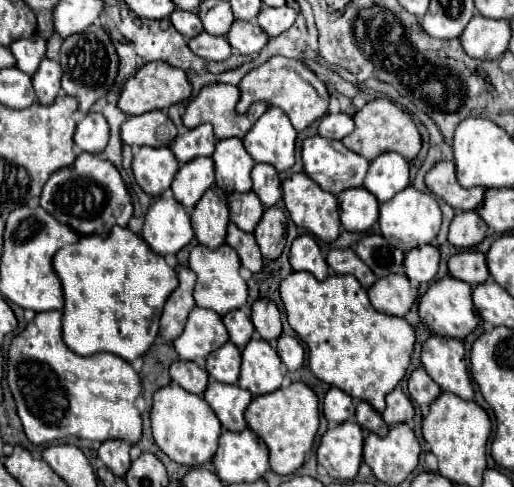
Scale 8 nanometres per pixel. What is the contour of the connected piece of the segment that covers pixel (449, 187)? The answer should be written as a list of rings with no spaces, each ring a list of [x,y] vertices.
[[[453,162],[435,164],[425,176],[425,186],[429,188],[431,194],[439,196],[443,202],[447,202],[455,210],[475,210],[485,196],[485,188],[459,186]]]

